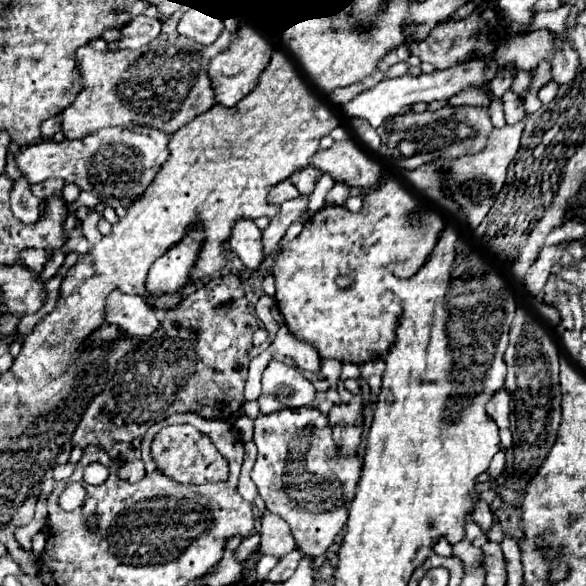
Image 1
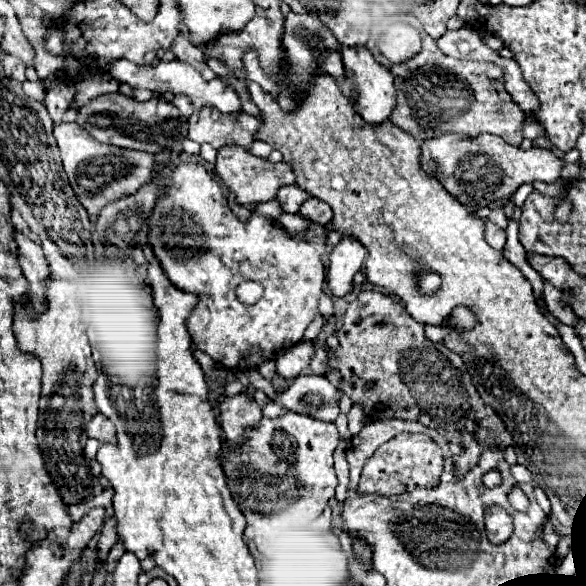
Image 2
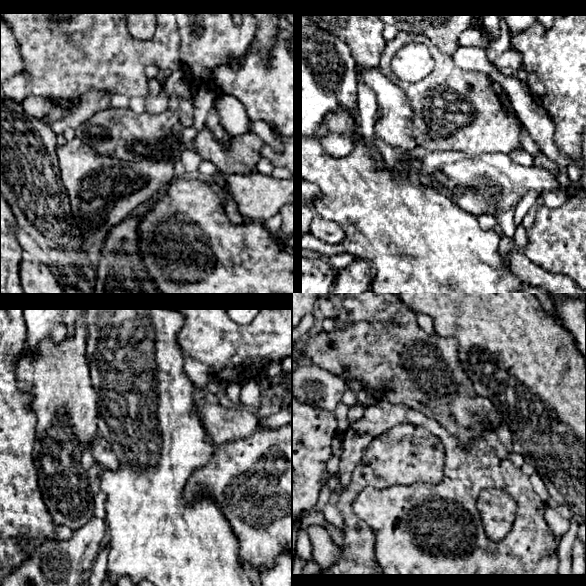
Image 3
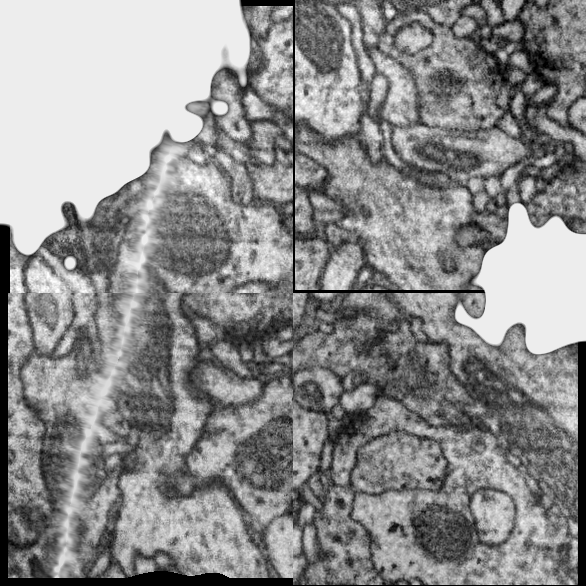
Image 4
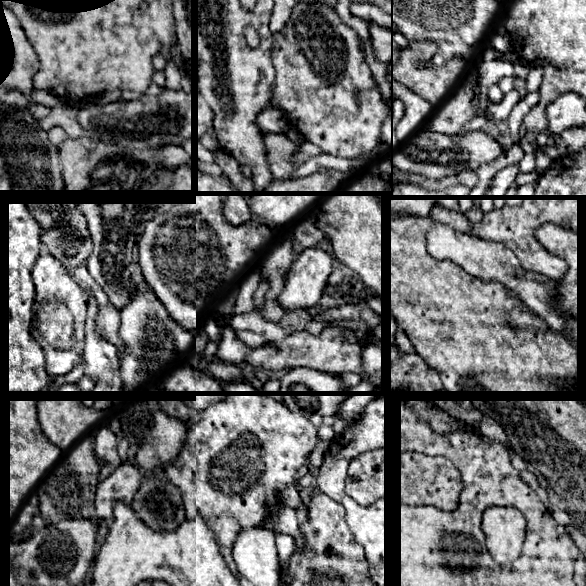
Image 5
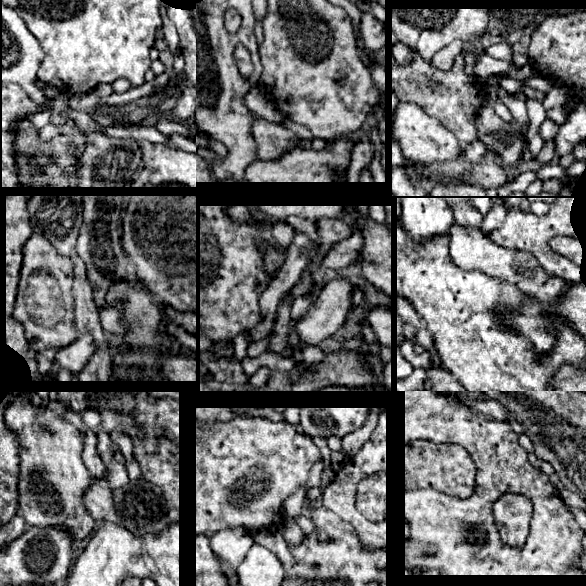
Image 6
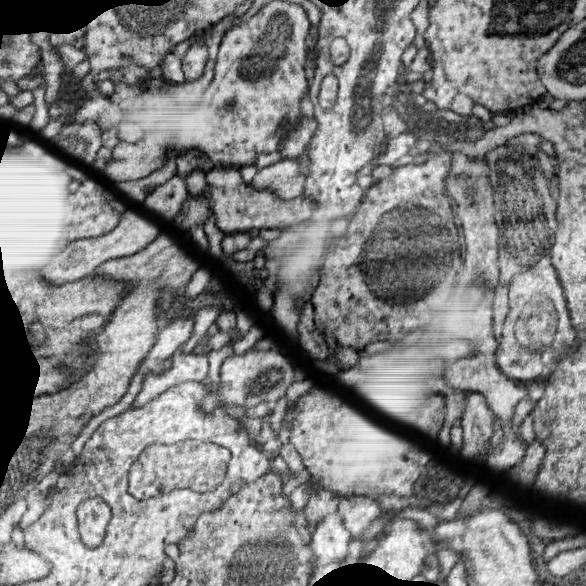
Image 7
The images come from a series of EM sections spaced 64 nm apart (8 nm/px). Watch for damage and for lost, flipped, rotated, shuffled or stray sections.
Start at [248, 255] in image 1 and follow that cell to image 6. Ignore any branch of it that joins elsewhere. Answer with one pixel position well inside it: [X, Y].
[330, 310]

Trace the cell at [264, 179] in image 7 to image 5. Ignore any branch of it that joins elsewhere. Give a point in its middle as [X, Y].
[279, 149]

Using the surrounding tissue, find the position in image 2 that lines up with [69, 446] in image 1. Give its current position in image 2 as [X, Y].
[521, 451]

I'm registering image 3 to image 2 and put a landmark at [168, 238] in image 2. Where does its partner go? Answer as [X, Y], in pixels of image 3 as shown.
[169, 252]

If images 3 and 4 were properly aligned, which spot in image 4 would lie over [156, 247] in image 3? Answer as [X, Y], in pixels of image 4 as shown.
[165, 229]

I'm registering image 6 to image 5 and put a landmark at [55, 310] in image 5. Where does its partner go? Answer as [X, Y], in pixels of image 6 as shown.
[43, 284]

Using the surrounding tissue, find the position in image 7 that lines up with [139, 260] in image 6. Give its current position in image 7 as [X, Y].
[441, 285]

